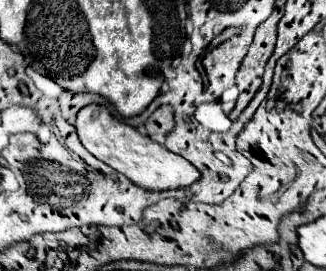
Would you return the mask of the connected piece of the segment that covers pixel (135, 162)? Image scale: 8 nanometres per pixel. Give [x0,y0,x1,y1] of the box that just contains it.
[74,105,200,191]

